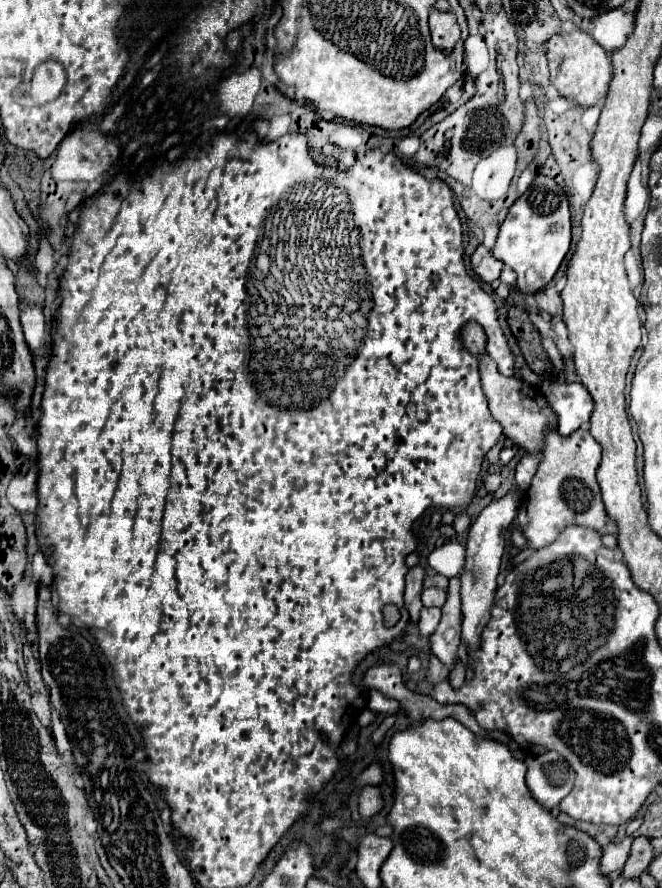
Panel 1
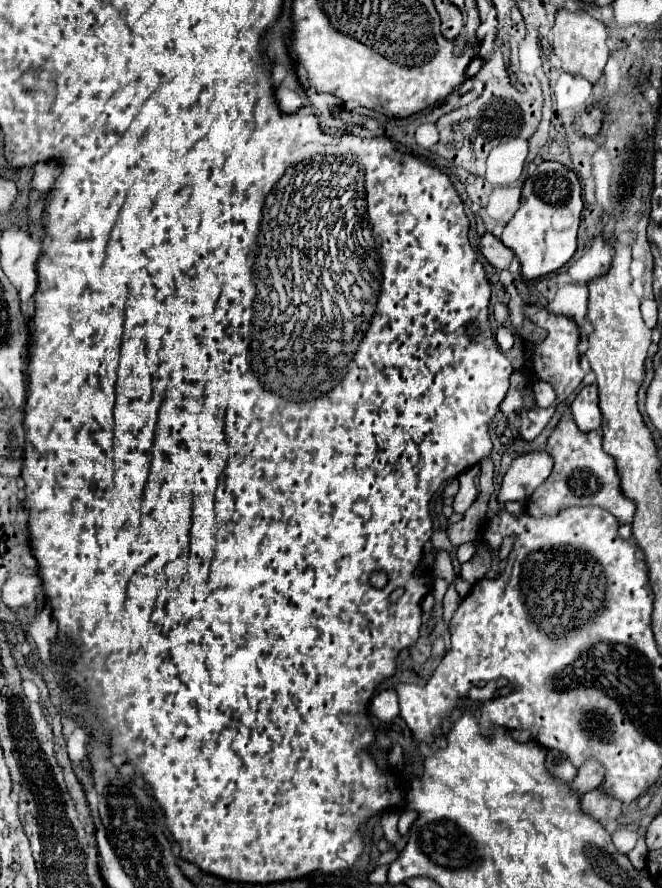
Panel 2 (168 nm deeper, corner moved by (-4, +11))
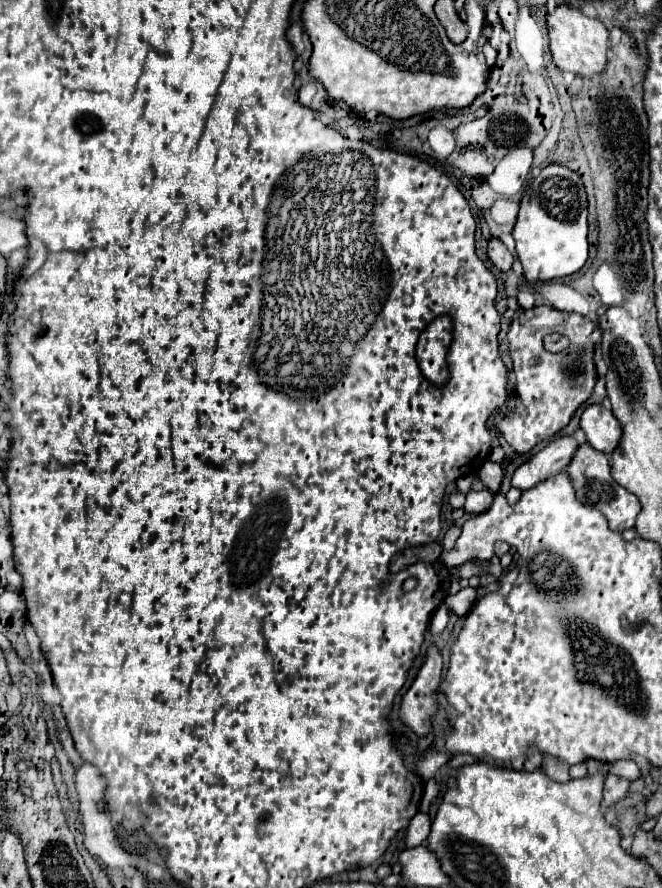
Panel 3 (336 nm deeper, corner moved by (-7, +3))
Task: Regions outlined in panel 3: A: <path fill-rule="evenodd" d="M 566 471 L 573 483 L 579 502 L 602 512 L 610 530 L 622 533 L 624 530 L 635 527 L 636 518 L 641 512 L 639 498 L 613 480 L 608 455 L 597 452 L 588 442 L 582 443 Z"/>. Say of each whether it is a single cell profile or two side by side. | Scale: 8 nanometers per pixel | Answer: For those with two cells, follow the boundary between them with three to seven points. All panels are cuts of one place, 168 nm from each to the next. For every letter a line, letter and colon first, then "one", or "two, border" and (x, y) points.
A: one

